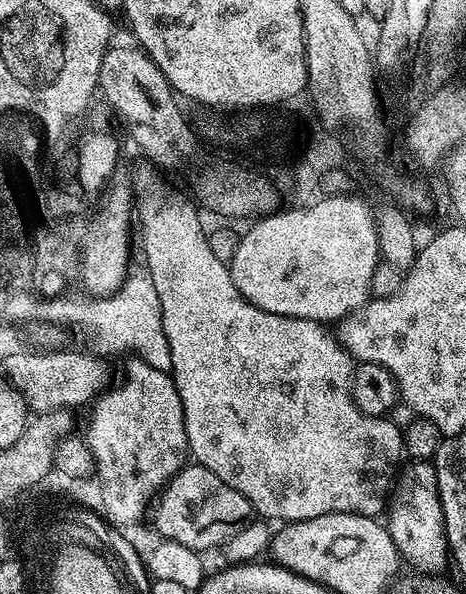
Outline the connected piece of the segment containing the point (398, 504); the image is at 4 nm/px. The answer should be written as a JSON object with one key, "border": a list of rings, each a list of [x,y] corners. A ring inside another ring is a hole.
{"border":[[[408,461],[403,467],[402,470],[398,473],[396,480],[393,484],[393,489],[389,498],[389,503],[387,507],[387,515],[389,514],[389,520],[385,522],[386,527],[390,536],[393,538],[394,544],[397,546],[400,557],[407,563],[407,561],[411,562],[418,571],[427,573],[427,574],[439,574],[442,573],[444,570],[443,568],[446,566],[448,567],[449,564],[449,553],[447,550],[447,535],[444,532],[444,512],[443,507],[441,506],[440,502],[440,494],[437,490],[437,478],[436,478],[436,470],[434,465],[430,461]]]}

